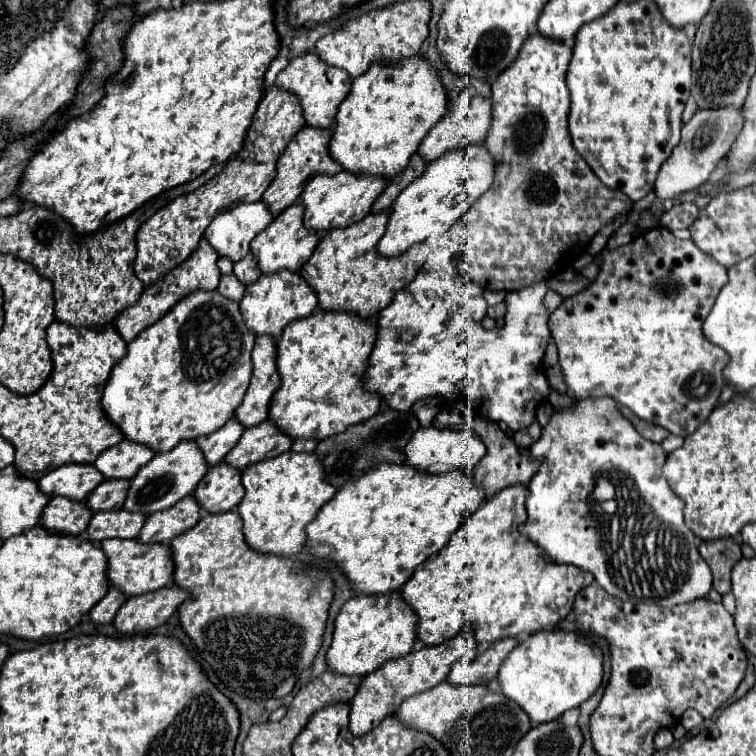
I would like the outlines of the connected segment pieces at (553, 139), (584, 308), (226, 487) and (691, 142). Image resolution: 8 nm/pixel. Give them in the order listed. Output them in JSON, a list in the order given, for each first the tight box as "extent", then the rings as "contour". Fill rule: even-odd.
[{"extent":[430,34,632,292],"contour":[[[532,34],[530,38],[526,38],[520,54],[516,56],[516,60],[502,70],[502,74],[498,74],[496,82],[492,84],[492,100],[494,100],[494,108],[492,108],[492,126],[486,138],[486,148],[490,150],[490,154],[496,158],[496,174],[494,174],[494,184],[490,186],[488,192],[484,192],[472,206],[470,210],[464,213],[460,219],[455,222],[448,231],[444,232],[438,240],[430,242],[430,258],[443,258],[443,247],[447,251],[462,251],[462,260],[468,264],[468,276],[480,284],[486,290],[506,290],[506,292],[514,292],[514,290],[522,290],[526,286],[532,286],[540,280],[546,278],[554,278],[556,274],[560,274],[562,270],[566,270],[582,252],[582,248],[586,248],[586,244],[590,244],[590,240],[594,238],[594,234],[606,226],[614,216],[628,212],[632,202],[630,198],[620,192],[620,190],[610,190],[608,186],[604,186],[596,174],[590,170],[590,166],[584,162],[584,158],[576,152],[576,148],[572,146],[570,134],[568,134],[568,108],[570,108],[570,90],[566,86],[566,70],[568,70],[568,62],[570,62],[572,50],[564,44],[564,42],[554,42],[550,38],[542,38],[542,34]]]},{"extent":[544,228,728,436],"contour":[[[656,228],[652,230],[648,236],[638,236],[634,242],[626,244],[626,246],[618,246],[618,248],[604,248],[600,252],[602,256],[602,266],[600,266],[600,274],[598,278],[582,292],[578,292],[576,296],[570,296],[563,301],[562,297],[549,290],[544,298],[544,305],[550,314],[548,326],[552,332],[552,338],[556,340],[558,346],[558,362],[562,366],[562,374],[564,380],[568,384],[568,390],[574,398],[598,398],[598,396],[612,396],[618,404],[630,408],[638,418],[646,420],[646,422],[654,422],[658,426],[664,426],[668,432],[676,434],[676,436],[688,436],[692,432],[696,432],[710,416],[710,412],[714,410],[714,406],[718,404],[720,392],[724,388],[724,378],[722,378],[722,370],[728,364],[728,354],[724,354],[724,350],[720,346],[714,346],[712,342],[708,342],[704,338],[702,332],[702,322],[708,316],[708,312],[714,306],[714,300],[720,292],[720,288],[726,284],[726,268],[720,266],[716,260],[712,260],[708,254],[704,254],[702,250],[698,250],[694,246],[692,240],[678,240],[670,230],[666,228]]]},{"extent":[194,462,244,514],"contour":[[[220,462],[218,466],[212,466],[208,470],[208,474],[198,484],[194,496],[200,502],[202,510],[210,514],[228,512],[236,508],[244,496],[244,486],[240,480],[240,470],[236,470],[228,462]]]},{"extent":[656,106,744,198],"contour":[[[724,106],[718,110],[698,110],[688,124],[682,126],[682,138],[680,144],[672,150],[672,156],[662,164],[656,180],[656,194],[660,198],[670,198],[702,186],[710,174],[714,172],[716,164],[728,154],[730,146],[734,144],[736,136],[740,134],[744,124],[742,118],[742,108],[734,106]],[[712,140],[712,142],[710,142]]]}]

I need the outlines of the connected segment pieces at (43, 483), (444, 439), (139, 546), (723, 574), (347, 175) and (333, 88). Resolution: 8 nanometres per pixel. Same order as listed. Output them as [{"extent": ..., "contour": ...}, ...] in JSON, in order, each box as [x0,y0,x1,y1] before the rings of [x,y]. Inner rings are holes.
[{"extent":[38,464,104,500],"contour":[[[64,464],[38,480],[38,486],[48,496],[68,496],[84,500],[104,480],[94,464]]]},{"extent":[406,426,486,472],"contour":[[[434,426],[418,428],[412,440],[406,444],[406,464],[422,472],[450,472],[454,468],[474,468],[486,454],[484,442],[474,430],[438,430]]]},{"extent":[102,538,174,596],"contour":[[[110,538],[102,542],[102,550],[108,556],[108,578],[110,584],[118,586],[126,596],[138,596],[146,594],[158,588],[164,588],[172,584],[172,574],[174,574],[174,562],[172,562],[172,552],[168,544],[144,544],[136,538],[120,540],[120,538]]]},{"extent":[698,538,742,594],"contour":[[[736,538],[710,540],[702,542],[698,550],[714,574],[714,590],[726,594],[730,590],[730,570],[742,558],[740,542]]]},{"extent":[300,170,384,234],"contour":[[[342,170],[334,176],[328,174],[318,174],[314,176],[306,190],[300,196],[300,202],[304,204],[304,226],[316,230],[318,234],[324,234],[332,228],[344,228],[354,222],[358,222],[366,212],[372,210],[374,200],[380,196],[384,190],[384,178],[380,176],[356,176],[348,170]]]},{"extent":[276,52,350,128],"contour":[[[304,52],[302,56],[296,56],[290,60],[290,64],[278,74],[276,86],[294,92],[300,98],[300,104],[304,108],[304,118],[314,128],[330,128],[334,122],[334,116],[338,112],[340,102],[348,96],[350,90],[350,74],[346,70],[328,66],[322,62],[316,52]]]}]

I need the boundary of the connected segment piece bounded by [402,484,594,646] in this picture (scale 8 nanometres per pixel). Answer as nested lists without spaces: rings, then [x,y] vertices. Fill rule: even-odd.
[[[514,484],[506,490],[500,490],[488,502],[482,504],[476,512],[472,512],[452,534],[446,548],[440,550],[438,556],[428,558],[424,564],[416,568],[408,584],[402,588],[404,600],[418,614],[418,640],[426,646],[440,644],[442,640],[454,638],[462,632],[464,626],[472,626],[476,632],[478,644],[492,644],[502,638],[518,638],[528,636],[538,630],[546,630],[562,622],[572,610],[574,596],[588,584],[592,584],[594,576],[570,564],[552,562],[538,544],[534,544],[526,534],[518,528],[526,522],[526,502],[528,490],[526,484]]]

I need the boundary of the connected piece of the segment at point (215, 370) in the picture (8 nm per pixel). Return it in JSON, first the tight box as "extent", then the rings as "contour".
{"extent":[102,290,256,452],"contour":[[[194,290],[190,296],[184,296],[170,312],[166,312],[154,326],[148,326],[138,338],[134,338],[134,342],[128,344],[128,352],[126,356],[114,366],[108,382],[106,382],[106,388],[104,388],[104,398],[102,398],[102,406],[106,410],[106,416],[110,422],[114,422],[122,434],[126,436],[126,440],[134,440],[138,444],[146,444],[150,446],[154,452],[168,452],[172,450],[182,438],[184,440],[196,440],[200,436],[206,436],[206,434],[212,434],[214,430],[220,430],[236,412],[236,408],[240,406],[244,394],[246,394],[246,388],[250,384],[250,378],[252,378],[252,348],[254,348],[254,340],[256,340],[256,334],[252,334],[252,330],[246,328],[244,324],[244,318],[240,314],[240,304],[234,302],[234,300],[228,300],[224,298],[218,290]]]}

